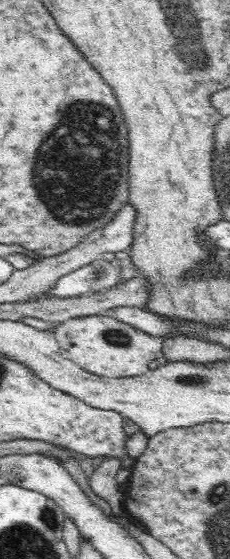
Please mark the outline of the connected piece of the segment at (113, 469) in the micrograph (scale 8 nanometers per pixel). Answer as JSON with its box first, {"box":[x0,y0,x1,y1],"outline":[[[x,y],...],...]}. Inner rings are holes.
{"box":[89,457,125,514],"outline":[[[113,457],[100,460],[99,466],[89,474],[89,490],[107,502],[107,506],[113,510],[113,514],[119,514],[123,508],[125,497],[120,493],[121,486],[115,476],[123,470],[122,464]]]}

